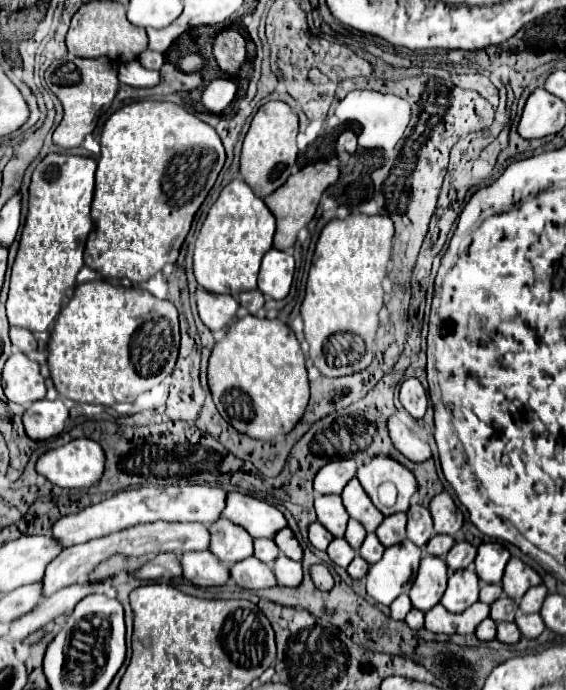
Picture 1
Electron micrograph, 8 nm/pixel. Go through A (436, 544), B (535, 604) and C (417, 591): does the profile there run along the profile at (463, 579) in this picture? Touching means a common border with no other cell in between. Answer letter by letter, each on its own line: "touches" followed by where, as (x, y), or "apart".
A: apart
B: apart
C: touches (445, 588)

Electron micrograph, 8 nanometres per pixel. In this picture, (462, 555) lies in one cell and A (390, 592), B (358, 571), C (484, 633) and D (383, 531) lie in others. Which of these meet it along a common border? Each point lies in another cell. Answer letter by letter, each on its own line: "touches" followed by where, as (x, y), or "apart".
A: apart
B: apart
C: apart
D: apart

